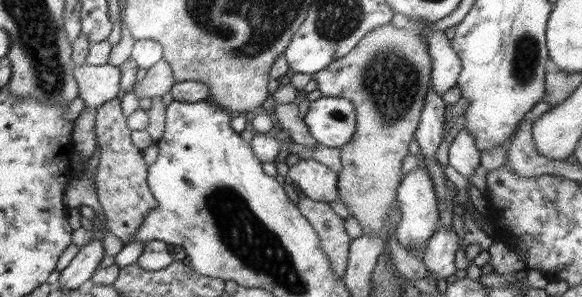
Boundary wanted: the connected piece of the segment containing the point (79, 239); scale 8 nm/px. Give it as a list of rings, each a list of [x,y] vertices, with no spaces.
[[[118,99],[108,100],[96,109],[92,129],[96,139],[95,149],[98,149],[98,161],[92,163],[93,189],[103,209],[105,223],[97,232],[82,227],[73,230],[71,244],[82,247],[91,240],[102,239],[105,231],[116,236],[123,244],[131,243],[132,236],[142,224],[146,212],[150,208],[156,208],[156,199],[146,185],[147,165],[142,160],[141,150],[130,140],[130,129],[126,124],[126,118],[122,115]]]

